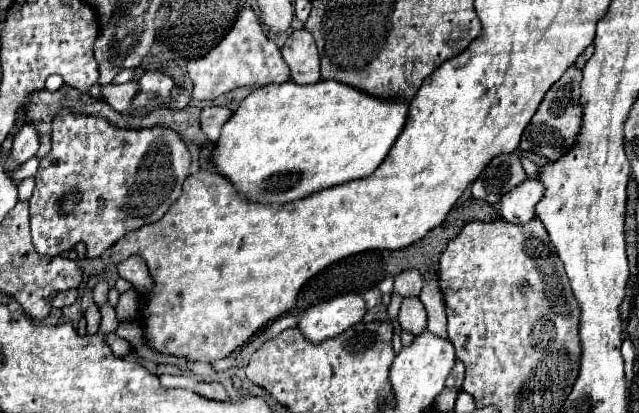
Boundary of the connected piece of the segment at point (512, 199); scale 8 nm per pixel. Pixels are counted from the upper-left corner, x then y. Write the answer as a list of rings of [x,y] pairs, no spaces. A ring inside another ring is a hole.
[[[526,178],[526,182],[516,186],[512,192],[508,192],[502,198],[502,202],[498,204],[498,212],[502,210],[500,216],[506,222],[526,224],[536,216],[534,214],[534,206],[542,200],[542,194],[544,194],[542,182]]]

